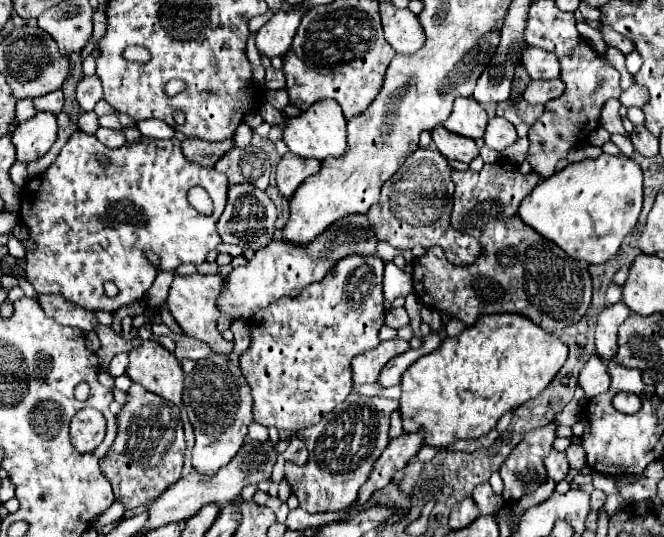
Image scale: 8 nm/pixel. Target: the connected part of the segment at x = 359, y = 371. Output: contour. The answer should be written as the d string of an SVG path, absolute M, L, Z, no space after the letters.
M394 338L388 342L382 342L378 348L368 350L352 360L352 374L354 374L354 384L374 384L378 382L378 376L386 362L402 352L406 352L410 346L402 338Z

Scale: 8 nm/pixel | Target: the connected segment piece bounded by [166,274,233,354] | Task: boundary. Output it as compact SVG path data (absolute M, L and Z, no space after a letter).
M192 274L192 276L174 276L174 282L170 286L170 294L168 294L168 310L174 316L174 320L180 324L180 328L198 340L208 342L215 353L227 354L233 349L227 349L227 341L223 339L218 330L216 330L216 320L218 320L218 298L222 294L226 286L226 278L220 274L208 274L208 276L200 276L200 274Z

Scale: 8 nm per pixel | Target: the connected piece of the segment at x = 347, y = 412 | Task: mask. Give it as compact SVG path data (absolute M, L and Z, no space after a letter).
M350 394L318 424L296 432L296 438L306 444L310 456L304 466L286 462L284 472L292 492L300 502L300 508L310 514L340 512L350 508L358 500L358 490L370 478L376 460L388 446L390 414L396 408L398 400Z

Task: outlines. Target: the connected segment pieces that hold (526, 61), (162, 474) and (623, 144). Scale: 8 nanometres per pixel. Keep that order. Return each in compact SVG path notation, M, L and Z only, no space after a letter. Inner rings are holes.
M526 48L522 54L522 66L526 68L530 78L536 80L546 80L546 78L556 78L560 74L560 66L556 62L556 56L552 52L544 52L540 48Z
M132 384L128 390L130 400L116 416L118 434L108 454L100 460L100 470L114 488L114 500L124 504L126 510L150 504L168 486L180 480L184 466L184 430L180 410L168 400L148 392L140 384Z
M612 134L612 142L620 148L620 152L624 154L624 156L632 156L632 152L634 152L634 148L632 148L632 142L630 142L630 138L626 138L626 136L620 136L620 134Z

